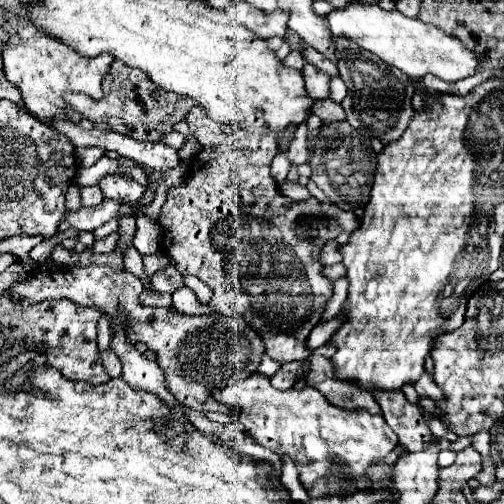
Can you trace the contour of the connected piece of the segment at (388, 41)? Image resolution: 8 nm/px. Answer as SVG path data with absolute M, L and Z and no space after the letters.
M377 4L365 6L347 6L333 10L327 16L331 24L331 32L337 36L347 36L355 40L363 50L369 50L385 64L399 68L409 78L423 78L425 74L433 74L445 82L457 82L467 76L473 76L483 60L477 52L463 46L463 42L451 34L445 34L433 24L423 24L421 20L407 18L401 12L381 10Z

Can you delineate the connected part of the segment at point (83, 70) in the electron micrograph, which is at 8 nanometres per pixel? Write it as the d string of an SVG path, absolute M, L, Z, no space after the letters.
M5 12L5 18L9 32L9 48L3 52L3 72L7 80L21 92L21 100L29 114L33 114L45 124L55 124L71 120L67 114L71 106L63 98L65 92L81 92L91 96L93 100L103 98L101 82L113 62L109 54L101 54L95 58L81 56L67 44L39 32L27 20L19 20L9 12Z

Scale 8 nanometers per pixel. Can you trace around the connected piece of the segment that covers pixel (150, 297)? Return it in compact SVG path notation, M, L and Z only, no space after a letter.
M143 290L141 304L145 304L145 306L167 306L167 308L171 306L173 308L169 294L159 294L159 292L149 292L149 290Z

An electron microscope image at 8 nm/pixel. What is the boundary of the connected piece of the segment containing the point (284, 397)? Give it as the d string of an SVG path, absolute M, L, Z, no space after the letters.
M253 374L245 380L237 380L223 388L211 390L211 396L219 404L233 410L235 422L237 422L237 410L239 410L239 422L243 422L245 432L249 436L259 436L257 442L261 446L271 448L273 452L283 452L297 462L297 468L303 472L299 476L299 480L303 480L301 484L311 498L325 496L325 494L341 494L341 488L343 488L343 494L359 490L365 484L363 480L365 480L367 466L373 460L389 454L393 450L393 446L397 444L397 434L393 434L393 430L387 426L387 422L383 420L381 414L371 414L367 410L343 410L339 406L333 406L319 390L315 390L311 386L305 386L301 392L297 392L293 388L281 392L271 386L267 376Z

